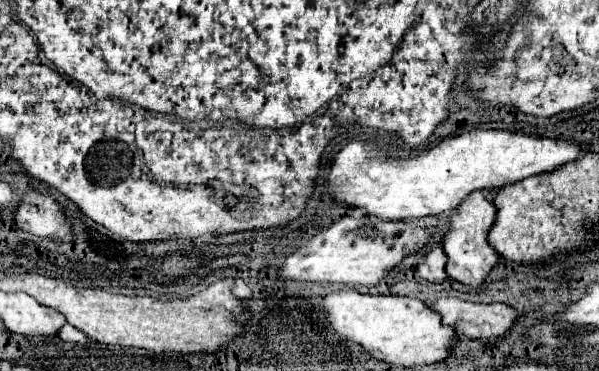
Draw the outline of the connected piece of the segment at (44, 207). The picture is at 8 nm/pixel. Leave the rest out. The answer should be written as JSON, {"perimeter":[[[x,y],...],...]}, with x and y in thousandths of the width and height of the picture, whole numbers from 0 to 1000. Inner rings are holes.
{"perimeter":[[[60,515],[37,526],[37,547],[27,569],[27,601],[70,644],[100,644],[117,650],[120,623],[100,563],[100,553],[83,531]]]}

